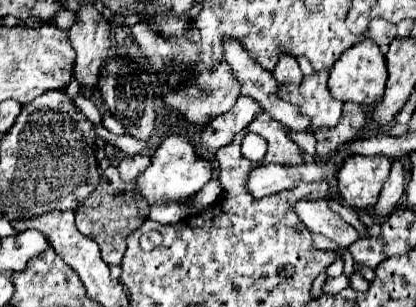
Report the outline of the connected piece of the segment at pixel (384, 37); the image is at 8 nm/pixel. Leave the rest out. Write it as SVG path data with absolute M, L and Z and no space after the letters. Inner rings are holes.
M375 19L373 25L367 29L367 39L375 41L379 45L381 53L385 55L387 49L389 49L389 45L391 45L391 41L395 39L395 25L389 23L389 21L385 21L385 19ZM377 27L379 27L379 31L375 31Z

